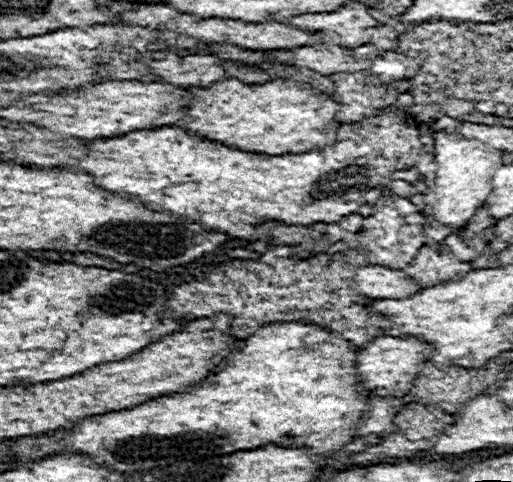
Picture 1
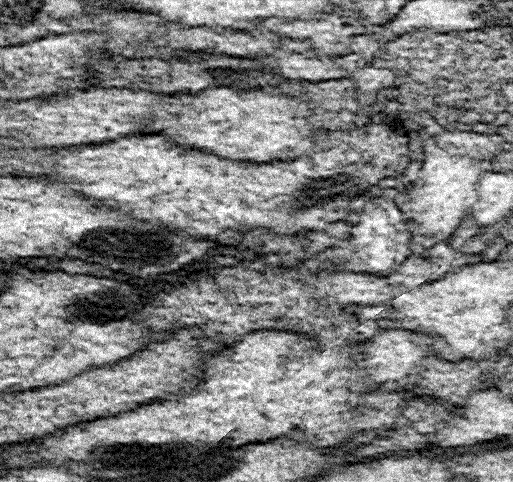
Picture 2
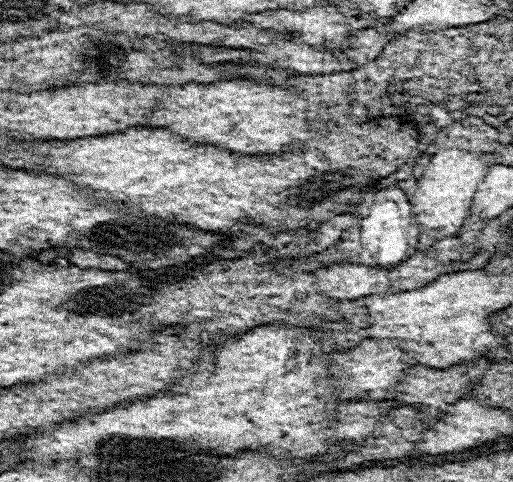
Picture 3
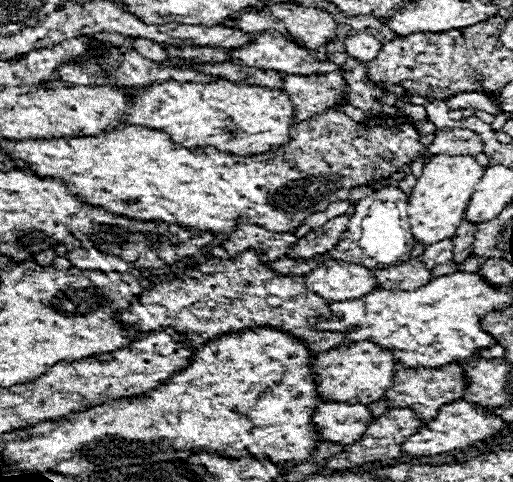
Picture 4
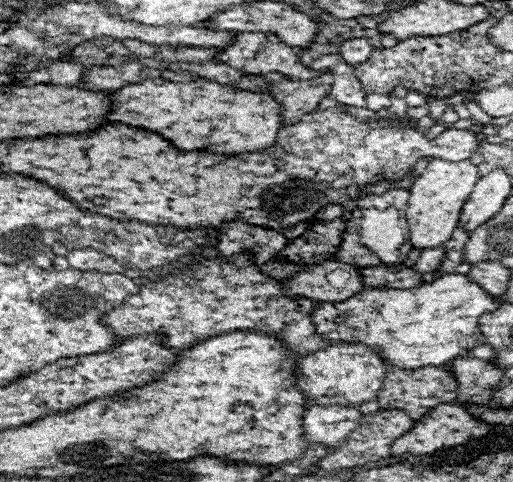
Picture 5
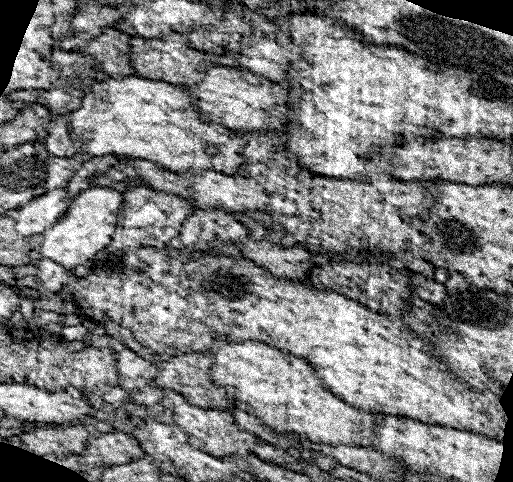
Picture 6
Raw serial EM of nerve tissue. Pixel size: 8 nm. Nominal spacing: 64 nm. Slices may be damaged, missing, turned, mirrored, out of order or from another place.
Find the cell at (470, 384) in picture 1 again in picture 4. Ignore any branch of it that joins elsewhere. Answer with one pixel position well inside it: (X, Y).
(425, 391)

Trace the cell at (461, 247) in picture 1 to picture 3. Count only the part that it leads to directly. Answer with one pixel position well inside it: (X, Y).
(449, 250)

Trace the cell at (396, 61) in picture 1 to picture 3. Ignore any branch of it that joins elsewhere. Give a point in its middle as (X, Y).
(369, 82)

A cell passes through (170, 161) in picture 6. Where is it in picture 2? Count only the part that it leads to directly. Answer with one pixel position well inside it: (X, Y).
(464, 314)

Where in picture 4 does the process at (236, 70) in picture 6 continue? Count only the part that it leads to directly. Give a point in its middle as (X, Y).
(359, 374)

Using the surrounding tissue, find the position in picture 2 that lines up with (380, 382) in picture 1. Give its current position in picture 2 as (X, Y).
(391, 375)

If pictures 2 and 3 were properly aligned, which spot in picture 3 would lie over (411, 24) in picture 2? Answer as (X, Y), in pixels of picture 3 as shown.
(422, 17)

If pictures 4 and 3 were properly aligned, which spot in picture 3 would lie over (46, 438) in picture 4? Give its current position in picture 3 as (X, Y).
(46, 438)

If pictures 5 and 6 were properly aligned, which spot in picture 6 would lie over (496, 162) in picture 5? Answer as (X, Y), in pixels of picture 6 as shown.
(12, 246)

